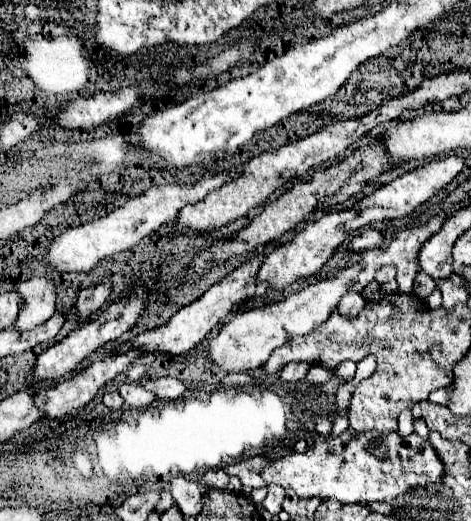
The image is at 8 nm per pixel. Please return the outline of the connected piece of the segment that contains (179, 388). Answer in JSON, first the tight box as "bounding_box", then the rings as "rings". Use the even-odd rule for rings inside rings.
{"bounding_box":[144,376,185,400],"rings":[[[169,376],[167,378],[147,380],[144,387],[153,392],[159,400],[175,400],[175,398],[179,398],[185,392],[183,382],[179,382],[177,378],[169,378]]]}

